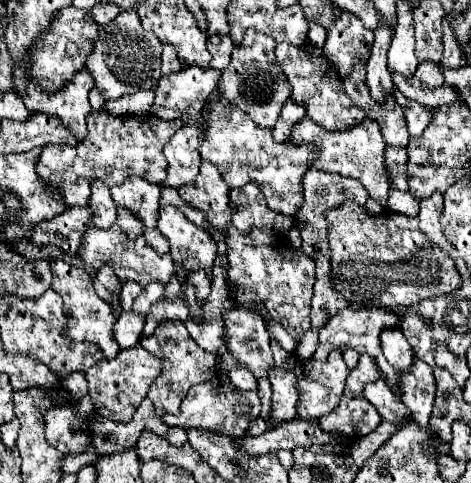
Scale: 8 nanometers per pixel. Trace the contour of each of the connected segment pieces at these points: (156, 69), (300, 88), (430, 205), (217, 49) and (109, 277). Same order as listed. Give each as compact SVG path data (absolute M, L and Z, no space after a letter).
M136 11L120 13L112 23L100 27L98 41L88 55L86 69L94 77L96 89L104 99L118 99L126 93L136 93L140 89L156 89L160 79L160 53L162 43L152 31L144 31Z
M290 43L276 45L276 59L282 67L290 87L292 87L292 101L306 109L306 117L318 123L322 129L328 131L346 131L358 125L364 119L364 111L358 109L352 99L346 95L336 69L324 57L310 57L302 51L302 47L294 47Z
M432 195L432 199L422 199L420 201L420 231L432 239L438 241L442 245L442 249L454 249L450 243L446 243L440 235L440 215L442 215L442 195Z
M212 35L208 37L208 51L212 55L210 67L212 69L224 69L230 63L230 55L232 55L232 41L228 35Z
M104 263L96 271L96 275L94 275L94 289L104 301L108 301L108 295L112 295L112 291L120 293L120 279L116 277L116 273L112 269L112 263Z

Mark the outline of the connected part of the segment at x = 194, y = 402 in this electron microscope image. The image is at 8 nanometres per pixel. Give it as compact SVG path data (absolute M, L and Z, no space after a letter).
M218 373L206 383L200 383L188 391L188 397L182 403L182 413L176 415L164 415L166 425L180 425L184 429L196 427L196 429L206 429L206 431L216 431L228 437L240 437L244 435L252 421L260 417L260 397L256 391L240 391L230 383L228 375Z

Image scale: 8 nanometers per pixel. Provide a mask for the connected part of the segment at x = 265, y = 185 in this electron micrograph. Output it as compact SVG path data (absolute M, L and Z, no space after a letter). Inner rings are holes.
M214 93L210 105L204 109L200 121L208 121L204 143L200 145L202 159L210 161L222 175L224 181L256 181L264 193L268 207L282 215L294 215L302 203L302 175L310 169L310 161L316 157L316 147L294 145L292 141L278 143L272 139L270 129L264 129L234 103ZM226 171L230 171L226 175Z

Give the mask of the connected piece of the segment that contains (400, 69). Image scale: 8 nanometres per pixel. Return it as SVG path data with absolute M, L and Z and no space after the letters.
M400 3L396 9L398 25L392 37L392 45L388 51L388 69L390 73L398 73L402 77L414 77L418 67L418 59L414 55L414 31L412 31L412 11L408 11L408 3Z

